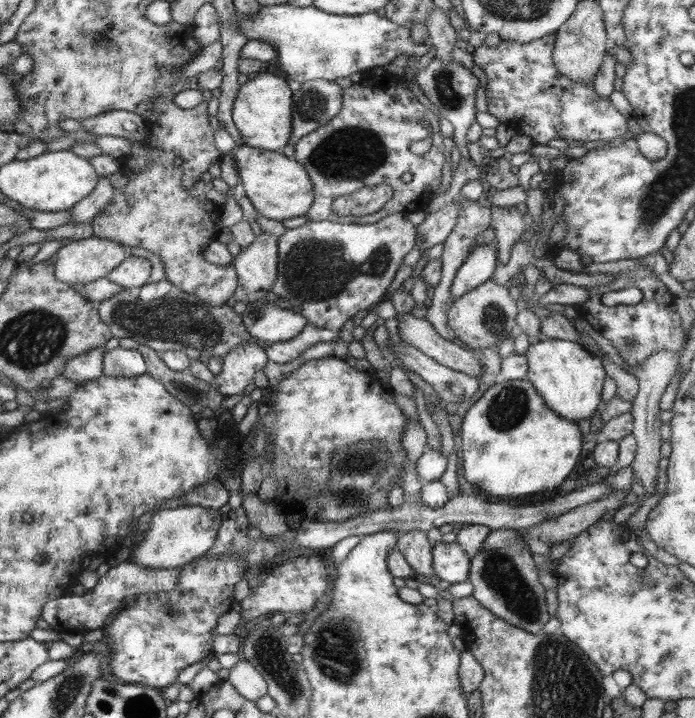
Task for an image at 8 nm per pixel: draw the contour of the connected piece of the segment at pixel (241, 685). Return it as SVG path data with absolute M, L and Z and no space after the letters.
M244 658L230 669L228 681L235 685L235 688L247 697L247 700L256 701L267 696L267 684L264 677Z

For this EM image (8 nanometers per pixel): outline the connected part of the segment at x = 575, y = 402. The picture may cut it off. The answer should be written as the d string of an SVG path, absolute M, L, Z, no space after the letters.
M548 338L531 344L525 355L529 365L527 379L560 416L578 423L596 414L602 402L602 384L606 378L601 358L586 352L578 342Z

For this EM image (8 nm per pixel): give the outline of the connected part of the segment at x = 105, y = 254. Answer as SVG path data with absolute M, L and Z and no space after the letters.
M102 237L73 240L56 252L55 276L70 286L95 283L124 263L132 252L130 247Z

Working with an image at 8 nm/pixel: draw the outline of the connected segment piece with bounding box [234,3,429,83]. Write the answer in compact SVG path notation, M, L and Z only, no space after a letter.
M275 4L260 6L254 16L240 14L234 10L240 21L238 29L249 40L262 40L272 45L278 53L282 70L288 78L306 83L308 80L329 80L346 78L355 72L362 72L374 66L384 66L404 54L422 56L429 50L425 44L416 44L410 36L410 29L395 24L388 17L377 12L348 16L324 12L316 6Z

